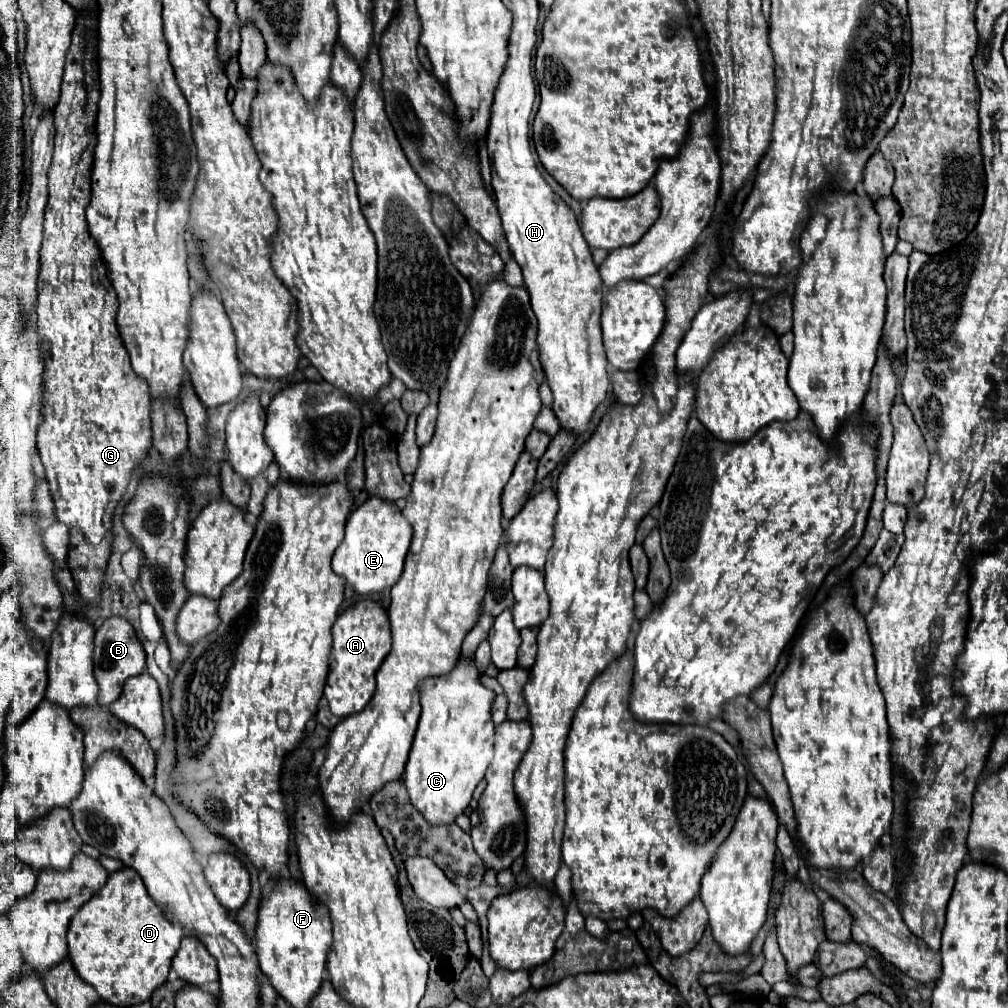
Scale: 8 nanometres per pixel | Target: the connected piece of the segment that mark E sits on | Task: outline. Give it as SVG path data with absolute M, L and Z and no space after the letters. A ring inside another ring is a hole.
M370 496L350 514L346 522L346 536L334 552L332 568L358 594L380 592L384 588L392 588L398 582L410 542L412 542L412 526L404 520L396 504L380 496Z

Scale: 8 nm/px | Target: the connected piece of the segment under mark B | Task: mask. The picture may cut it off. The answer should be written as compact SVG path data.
M110 616L102 622L96 630L94 638L94 676L98 682L98 704L108 706L112 704L124 686L124 680L130 676L138 676L144 672L146 666L146 652L132 628L132 624L122 616Z

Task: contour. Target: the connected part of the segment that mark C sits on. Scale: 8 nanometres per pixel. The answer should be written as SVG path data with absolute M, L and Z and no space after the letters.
M460 654L452 672L424 678L418 694L422 714L406 762L404 784L416 810L438 826L440 822L454 822L468 808L476 784L486 780L484 772L494 756L492 702L496 694L480 682L474 656L466 658L464 654Z

